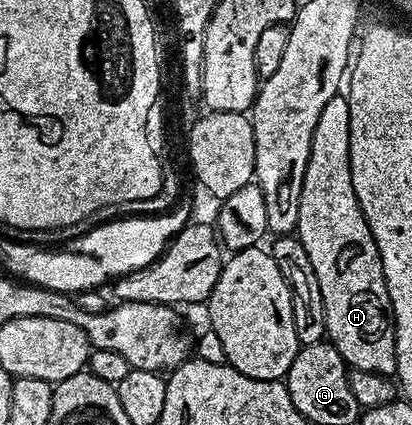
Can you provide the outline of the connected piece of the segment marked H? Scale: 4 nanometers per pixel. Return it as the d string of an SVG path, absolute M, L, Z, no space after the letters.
M342 93L335 94L313 128L313 144L309 152L309 164L305 168L305 184L301 184L301 216L297 236L309 252L313 272L317 272L317 284L321 284L321 296L325 304L327 338L341 352L351 370L377 372L388 376L395 374L395 320L391 317L389 288L385 284L385 272L377 244L371 235L369 224L359 207L353 192L353 176L349 160L349 104Z

